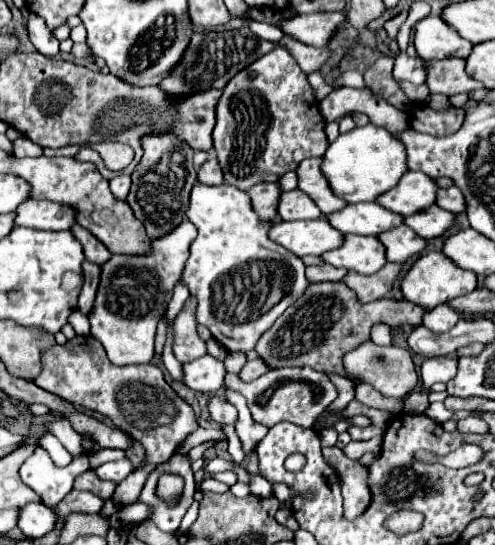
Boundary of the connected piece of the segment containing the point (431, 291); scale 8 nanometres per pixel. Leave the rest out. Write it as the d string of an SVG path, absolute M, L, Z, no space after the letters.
M429 252L423 254L407 272L407 276L401 282L401 290L405 300L421 306L421 308L435 308L437 304L449 302L457 296L469 294L477 288L477 276L471 270L463 270L457 264L453 264L451 258L447 258L443 252Z

